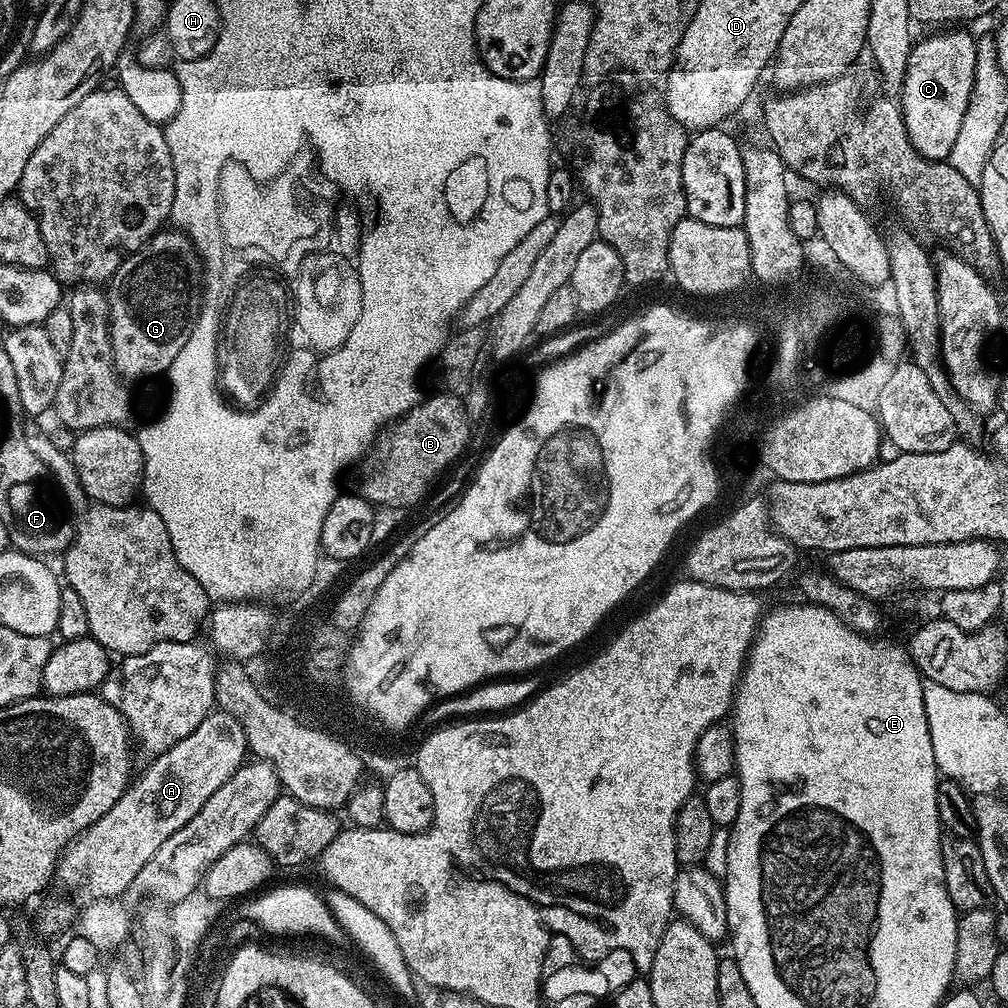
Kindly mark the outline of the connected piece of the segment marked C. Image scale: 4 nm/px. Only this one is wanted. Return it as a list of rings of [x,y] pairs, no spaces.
[[[942,30],[933,31],[933,32],[936,32],[933,34],[933,36],[928,36],[925,38],[925,40],[917,39],[915,41],[915,43],[913,43],[912,53],[910,54],[910,58],[908,59],[908,65],[906,66],[906,78],[904,79],[904,89],[900,91],[900,95],[898,97],[898,107],[899,107],[900,111],[904,113],[904,133],[906,133],[906,135],[908,135],[908,140],[914,146],[914,150],[916,151],[916,154],[918,156],[924,157],[924,159],[929,162],[947,161],[948,155],[950,154],[950,150],[954,150],[954,141],[958,138],[958,130],[962,126],[962,117],[964,117],[964,115],[966,115],[966,106],[970,102],[970,94],[972,93],[972,87],[974,86],[974,70],[976,69],[976,46],[978,43],[977,37],[975,37],[975,38],[972,37],[971,34],[968,32],[938,32],[938,31],[942,31]]]

